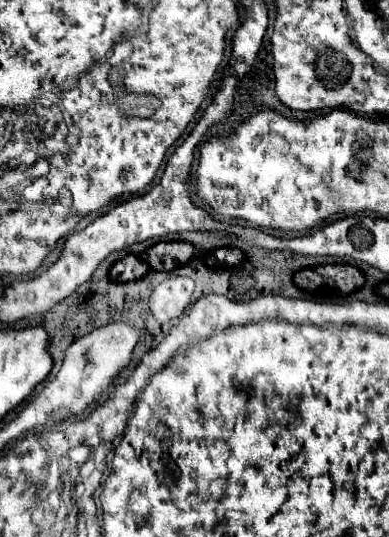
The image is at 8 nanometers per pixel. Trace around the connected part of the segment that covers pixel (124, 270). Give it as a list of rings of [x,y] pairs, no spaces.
[[[129,253],[127,257],[123,257],[121,261],[117,261],[117,263],[111,267],[109,277],[111,277],[113,281],[123,281],[123,283],[127,283],[127,281],[137,281],[137,279],[145,277],[145,275],[149,273],[149,269],[151,269],[151,267],[149,267],[141,257]]]

